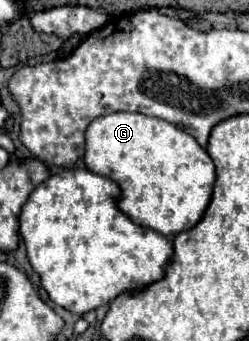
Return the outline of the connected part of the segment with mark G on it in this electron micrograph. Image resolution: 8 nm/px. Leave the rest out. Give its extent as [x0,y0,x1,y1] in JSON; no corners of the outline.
[84,113,216,235]

